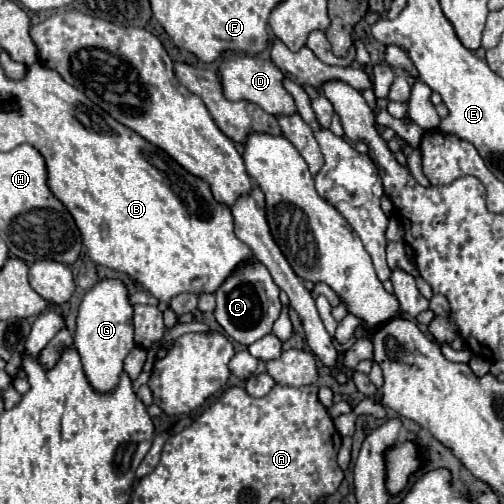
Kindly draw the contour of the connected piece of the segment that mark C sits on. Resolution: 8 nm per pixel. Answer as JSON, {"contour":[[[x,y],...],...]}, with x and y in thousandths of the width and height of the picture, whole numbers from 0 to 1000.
{"contour":[[[508,512],[484,516],[429,575],[429,615],[425,615],[429,639],[448,655],[456,671],[464,671],[484,687],[496,687],[500,679],[516,675],[540,655],[540,643],[560,611],[552,579],[556,579],[552,567],[540,560],[536,540],[516,516]]]}

